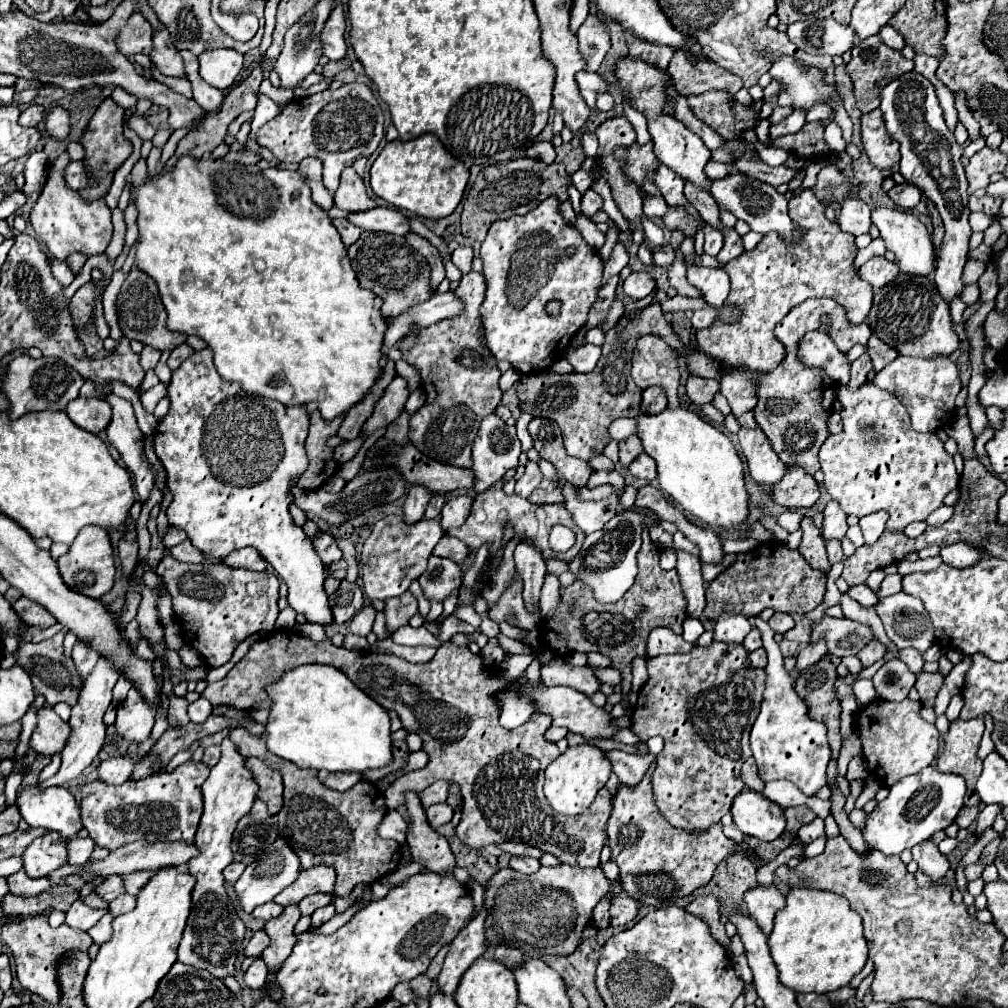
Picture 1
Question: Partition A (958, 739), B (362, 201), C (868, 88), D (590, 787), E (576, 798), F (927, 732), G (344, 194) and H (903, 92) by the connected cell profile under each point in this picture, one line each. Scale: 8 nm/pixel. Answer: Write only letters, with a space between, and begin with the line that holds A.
A
B G
C
D E
F
H

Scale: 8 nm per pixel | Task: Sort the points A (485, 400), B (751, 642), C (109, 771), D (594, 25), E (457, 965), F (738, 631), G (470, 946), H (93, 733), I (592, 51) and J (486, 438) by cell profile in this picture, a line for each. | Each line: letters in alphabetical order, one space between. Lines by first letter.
A
B
C
D I
E G
F
H
J

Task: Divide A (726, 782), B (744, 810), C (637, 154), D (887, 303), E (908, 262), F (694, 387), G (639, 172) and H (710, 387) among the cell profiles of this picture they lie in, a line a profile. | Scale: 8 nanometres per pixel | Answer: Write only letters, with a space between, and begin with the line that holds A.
A
B
C G
D
E
F H

